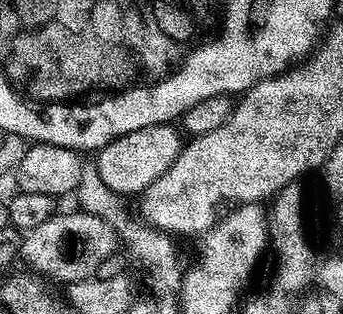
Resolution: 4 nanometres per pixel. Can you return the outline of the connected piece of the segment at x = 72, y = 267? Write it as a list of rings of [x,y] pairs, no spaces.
[[[74,209],[74,211],[64,212],[63,215],[62,212],[56,213],[52,217],[48,217],[48,221],[44,221],[44,225],[36,225],[36,229],[25,232],[22,235],[20,259],[21,262],[24,261],[30,266],[27,268],[31,272],[37,273],[47,280],[55,279],[59,285],[65,285],[95,278],[100,269],[100,265],[104,265],[104,261],[108,261],[108,257],[116,254],[119,247],[119,236],[108,220],[101,219],[99,216],[92,216],[81,209]]]

